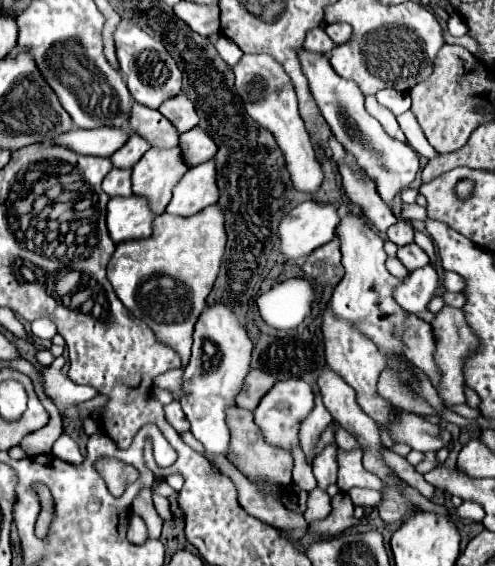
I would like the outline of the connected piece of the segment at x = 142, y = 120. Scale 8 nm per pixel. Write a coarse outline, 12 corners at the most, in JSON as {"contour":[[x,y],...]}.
{"contour":[[137,102],[129,126],[151,146],[173,148],[175,126]]}

